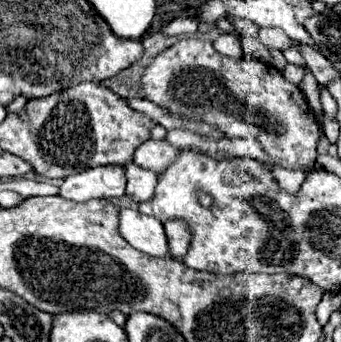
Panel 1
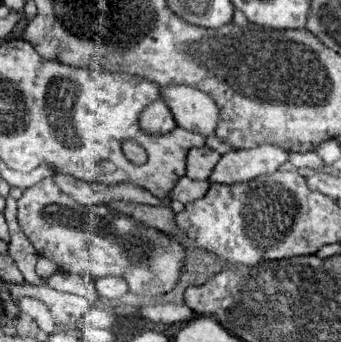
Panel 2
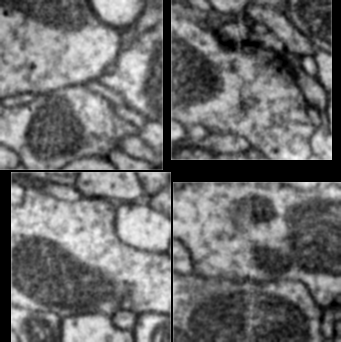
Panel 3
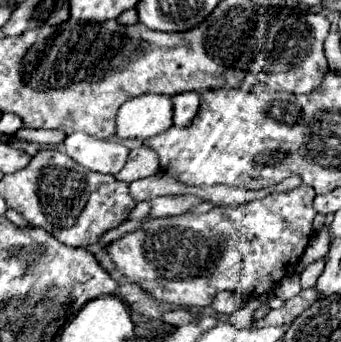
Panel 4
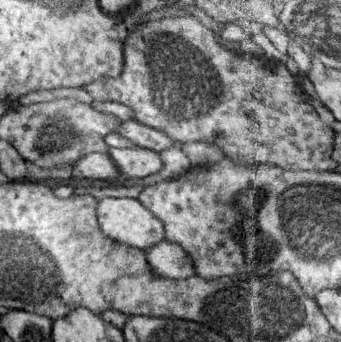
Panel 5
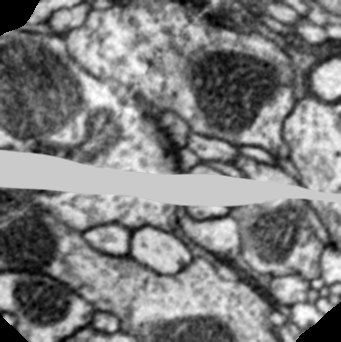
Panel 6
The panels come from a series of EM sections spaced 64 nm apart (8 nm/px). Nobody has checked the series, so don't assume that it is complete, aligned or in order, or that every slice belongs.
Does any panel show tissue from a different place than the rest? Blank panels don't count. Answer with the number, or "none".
none

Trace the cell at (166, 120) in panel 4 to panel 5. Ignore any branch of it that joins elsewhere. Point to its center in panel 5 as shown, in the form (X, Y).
(126, 219)

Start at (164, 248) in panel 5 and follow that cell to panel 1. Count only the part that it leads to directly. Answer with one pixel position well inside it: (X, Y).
(179, 234)

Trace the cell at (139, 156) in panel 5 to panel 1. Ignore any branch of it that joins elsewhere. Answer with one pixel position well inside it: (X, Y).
(141, 185)

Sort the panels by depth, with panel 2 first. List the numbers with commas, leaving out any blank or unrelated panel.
2, 1, 4, 3, 6, 5

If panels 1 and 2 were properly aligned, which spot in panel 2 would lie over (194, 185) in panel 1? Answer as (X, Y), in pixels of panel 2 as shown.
(141, 157)

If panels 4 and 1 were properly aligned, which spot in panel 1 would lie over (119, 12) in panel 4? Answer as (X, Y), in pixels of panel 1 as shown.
(110, 317)

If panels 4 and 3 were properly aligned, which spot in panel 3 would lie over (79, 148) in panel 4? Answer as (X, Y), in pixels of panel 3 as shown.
(88, 184)

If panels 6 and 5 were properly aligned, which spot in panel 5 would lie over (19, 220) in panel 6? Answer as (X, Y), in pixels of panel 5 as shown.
(245, 298)

